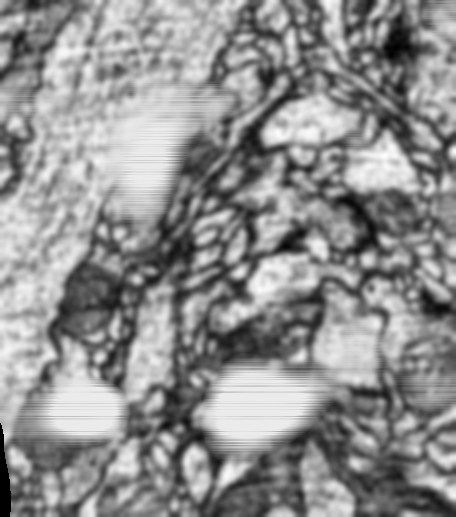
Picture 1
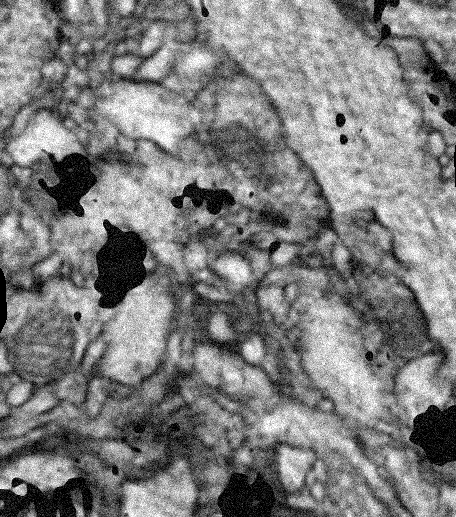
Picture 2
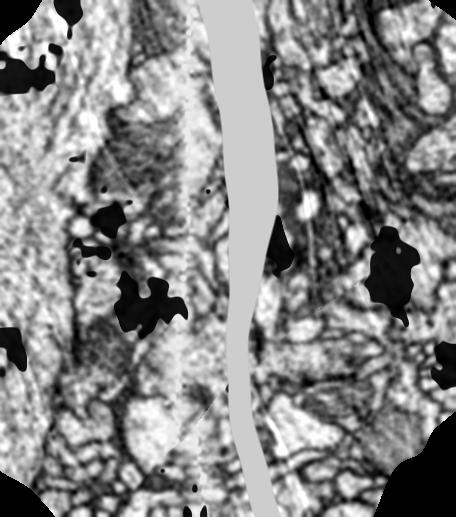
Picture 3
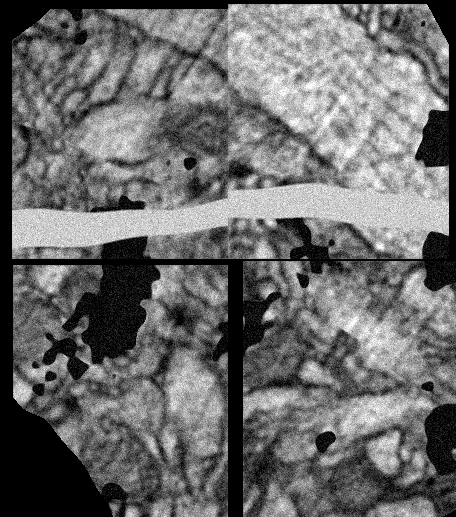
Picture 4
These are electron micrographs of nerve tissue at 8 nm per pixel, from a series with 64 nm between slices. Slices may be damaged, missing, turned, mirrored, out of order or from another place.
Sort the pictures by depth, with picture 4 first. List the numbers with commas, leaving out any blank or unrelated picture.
4, 2, 3, 1

